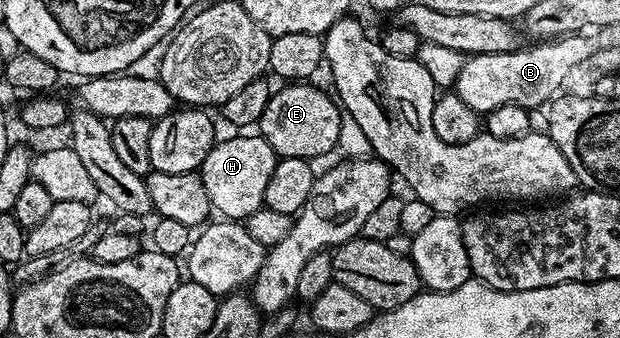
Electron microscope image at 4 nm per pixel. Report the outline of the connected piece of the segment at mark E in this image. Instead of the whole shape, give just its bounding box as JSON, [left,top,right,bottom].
[259,82,343,162]

